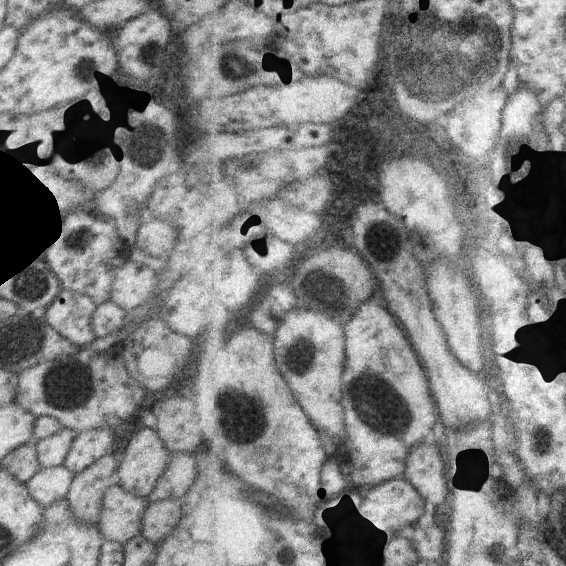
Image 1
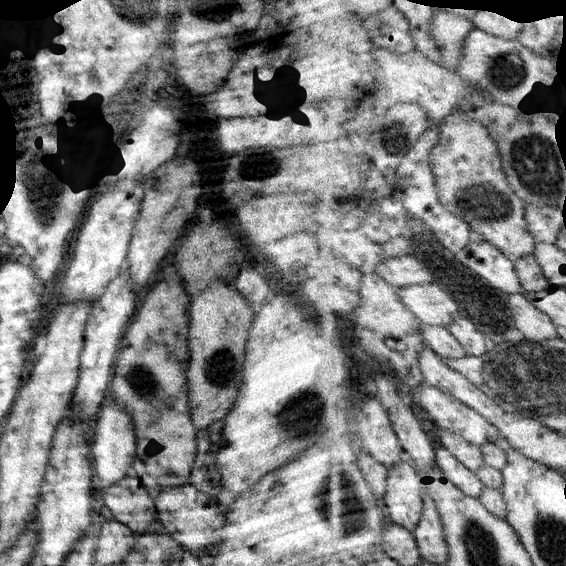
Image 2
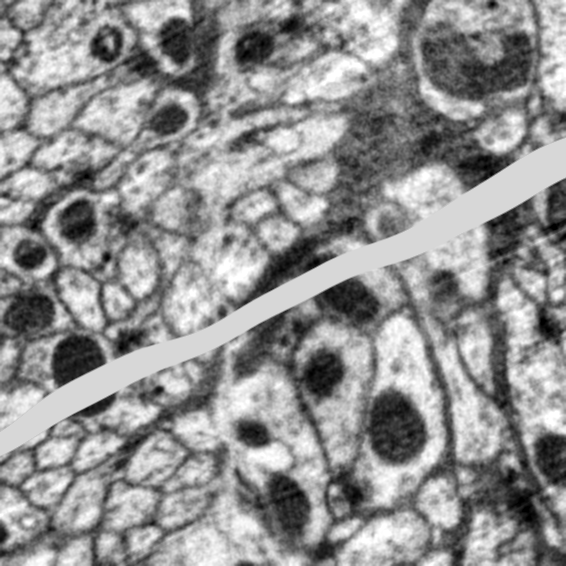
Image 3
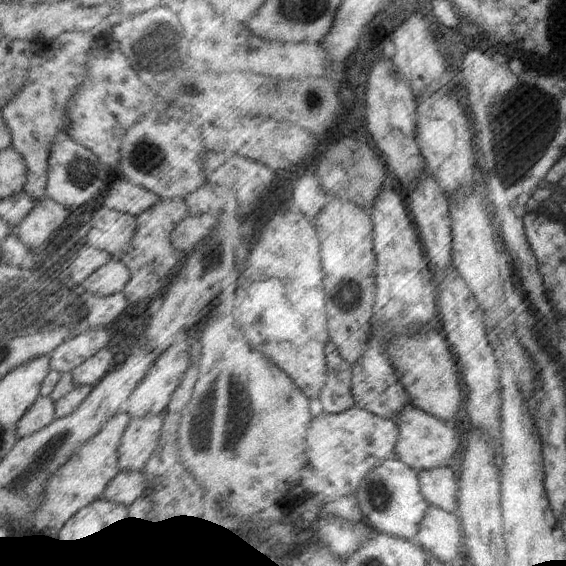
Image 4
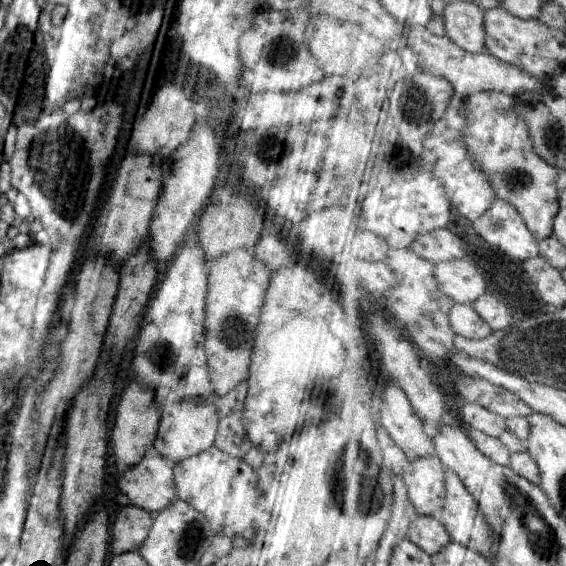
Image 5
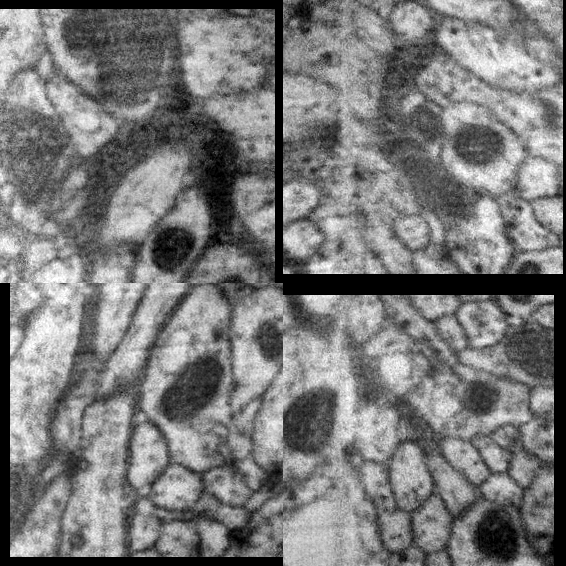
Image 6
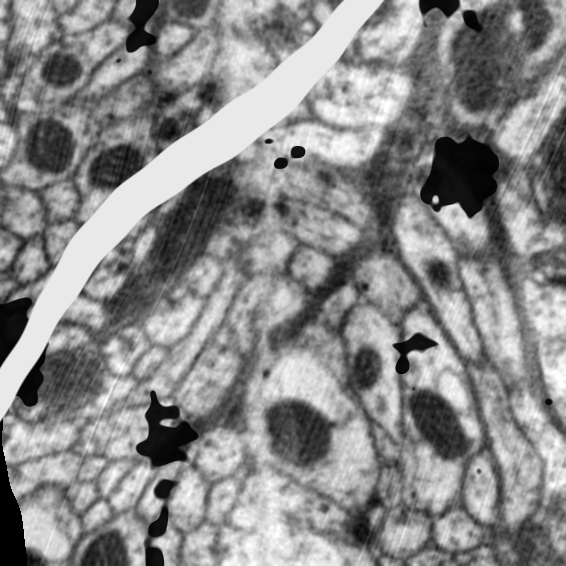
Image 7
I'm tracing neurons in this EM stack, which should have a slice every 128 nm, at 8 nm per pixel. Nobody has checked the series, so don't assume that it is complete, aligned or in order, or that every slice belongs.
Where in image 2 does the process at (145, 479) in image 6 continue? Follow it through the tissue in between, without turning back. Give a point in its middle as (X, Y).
(110, 454)

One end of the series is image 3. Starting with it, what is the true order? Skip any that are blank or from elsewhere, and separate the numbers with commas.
3, 1, 6, 7, 2, 5, 4

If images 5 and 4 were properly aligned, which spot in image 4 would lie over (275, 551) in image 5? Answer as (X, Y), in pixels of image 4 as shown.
(290, 496)

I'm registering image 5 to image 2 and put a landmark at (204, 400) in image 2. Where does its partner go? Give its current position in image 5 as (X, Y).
(225, 367)

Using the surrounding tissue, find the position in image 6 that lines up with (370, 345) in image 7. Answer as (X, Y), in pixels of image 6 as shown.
(258, 312)

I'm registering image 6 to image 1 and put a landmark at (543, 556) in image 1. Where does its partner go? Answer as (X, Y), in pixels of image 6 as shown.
(32, 546)

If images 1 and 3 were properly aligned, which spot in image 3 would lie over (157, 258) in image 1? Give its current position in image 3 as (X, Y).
(159, 229)

